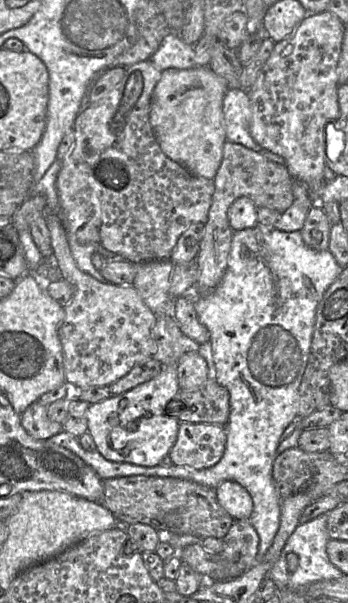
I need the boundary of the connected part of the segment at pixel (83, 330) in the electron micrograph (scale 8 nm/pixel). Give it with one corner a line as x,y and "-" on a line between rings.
45,213
46,223
50,231
51,247
56,266
62,278
67,280
74,288
69,304
64,308
65,319
62,330
59,328
59,338
63,347
63,360
65,379
73,391
79,391
93,386
110,386
125,375
132,368
153,358
156,352
154,339
154,324
156,315
144,303
142,297
134,286
119,286
108,282
100,282
90,275
79,270
71,255
71,250
60,216
57,213

